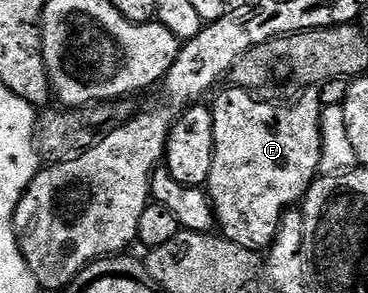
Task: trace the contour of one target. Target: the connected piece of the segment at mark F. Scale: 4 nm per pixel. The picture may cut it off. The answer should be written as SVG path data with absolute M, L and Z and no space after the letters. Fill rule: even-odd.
M229 88L230 90L219 89L217 91L218 99L212 102L212 140L214 141L214 155L212 156L212 172L210 178L206 181L205 189L210 196L210 203L214 205L214 221L221 237L232 240L249 250L259 252L269 251L270 245L274 243L274 237L278 235L278 229L282 223L282 218L286 211L297 207L305 198L308 188L314 183L315 178L319 177L319 166L322 158L322 132L321 132L321 114L323 107L316 101L313 93L306 94L302 98L299 106L269 106L269 101L259 100L249 90L239 90Z

